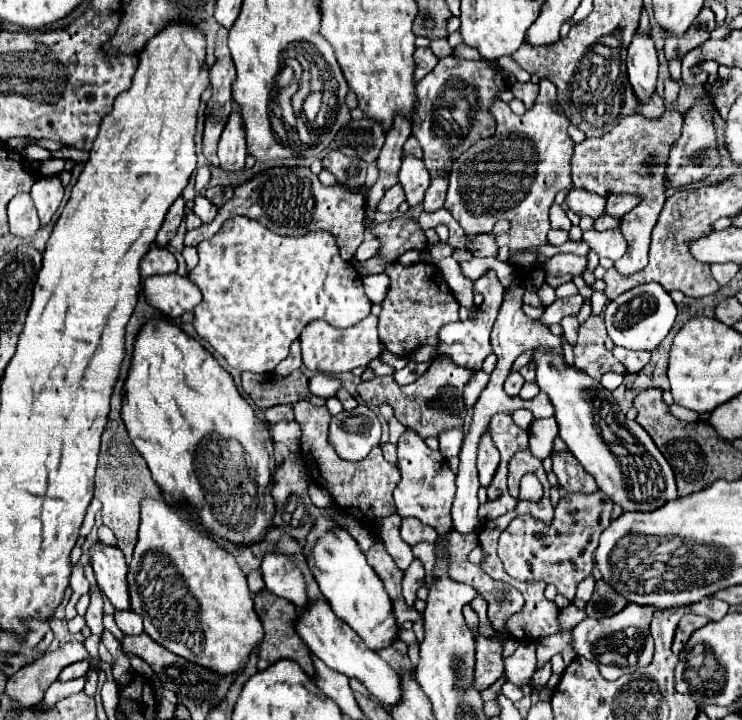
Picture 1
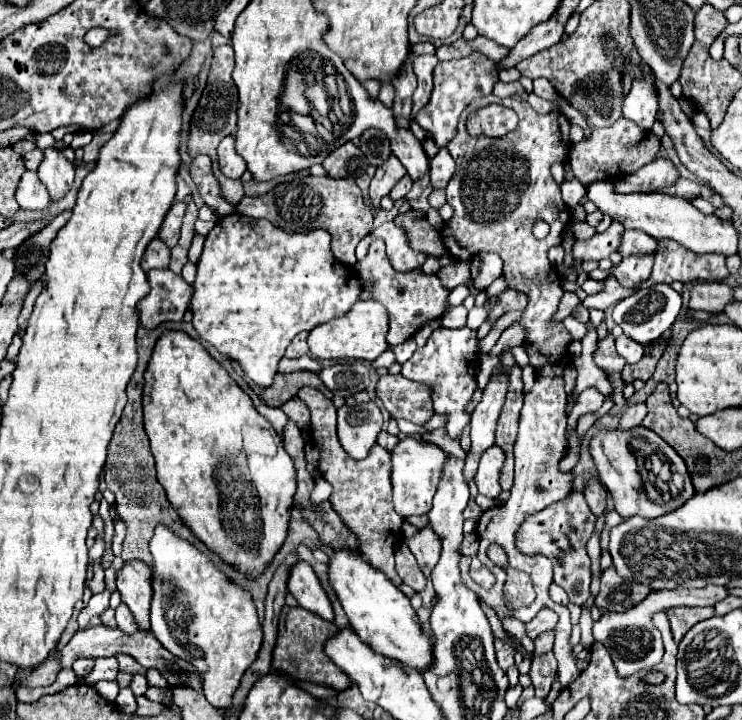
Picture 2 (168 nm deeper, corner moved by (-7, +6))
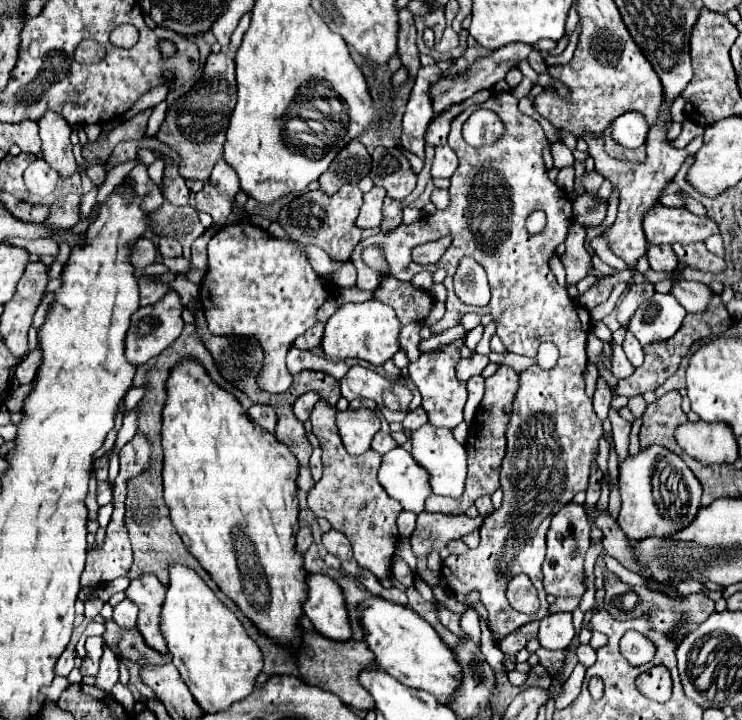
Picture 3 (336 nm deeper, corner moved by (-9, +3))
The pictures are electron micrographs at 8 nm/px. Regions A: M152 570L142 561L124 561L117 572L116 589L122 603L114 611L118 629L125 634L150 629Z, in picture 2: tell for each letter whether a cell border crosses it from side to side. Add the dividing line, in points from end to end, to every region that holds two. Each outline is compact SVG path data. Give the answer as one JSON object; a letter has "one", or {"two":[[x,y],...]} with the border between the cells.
{"A":{"two":[[122,603],[131,612],[140,629]]}}

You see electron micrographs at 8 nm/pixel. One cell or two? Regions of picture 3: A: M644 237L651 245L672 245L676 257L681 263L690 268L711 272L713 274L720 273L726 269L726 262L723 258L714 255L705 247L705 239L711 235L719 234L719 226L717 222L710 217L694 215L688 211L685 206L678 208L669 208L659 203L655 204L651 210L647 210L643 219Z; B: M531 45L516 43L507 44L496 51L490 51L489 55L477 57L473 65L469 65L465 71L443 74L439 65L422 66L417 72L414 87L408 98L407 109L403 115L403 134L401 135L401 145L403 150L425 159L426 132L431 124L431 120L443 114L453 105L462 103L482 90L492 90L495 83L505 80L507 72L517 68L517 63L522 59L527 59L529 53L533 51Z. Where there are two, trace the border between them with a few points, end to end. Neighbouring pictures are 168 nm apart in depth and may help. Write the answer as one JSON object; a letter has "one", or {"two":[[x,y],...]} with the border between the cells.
{"A":{"two":[[703,242],[687,244],[671,244]]},"B":{"two":[[442,73],[429,87],[429,97],[436,115]]}}

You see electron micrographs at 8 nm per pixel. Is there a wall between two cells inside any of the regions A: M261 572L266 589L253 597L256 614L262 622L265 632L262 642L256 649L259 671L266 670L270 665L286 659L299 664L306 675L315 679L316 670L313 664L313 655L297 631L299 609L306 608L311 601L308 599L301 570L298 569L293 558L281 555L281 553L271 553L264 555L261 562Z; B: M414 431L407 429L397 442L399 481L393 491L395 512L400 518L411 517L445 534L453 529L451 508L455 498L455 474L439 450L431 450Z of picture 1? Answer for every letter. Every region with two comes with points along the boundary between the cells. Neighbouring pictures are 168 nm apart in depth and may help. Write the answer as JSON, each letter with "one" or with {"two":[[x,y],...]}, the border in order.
{"A":{"two":[[265,590],[287,599],[298,609]]},"B":"one"}

